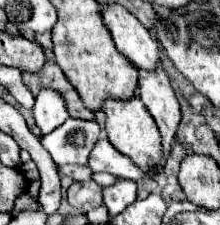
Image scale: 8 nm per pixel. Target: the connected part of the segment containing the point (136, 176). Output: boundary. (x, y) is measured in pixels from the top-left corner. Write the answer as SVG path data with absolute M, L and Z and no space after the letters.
M107 139L99 141L93 147L89 155L89 167L97 173L113 173L121 179L131 179L131 181L141 181L145 177L145 173L139 171L139 167L135 167L135 163L131 163L127 155L119 153Z

